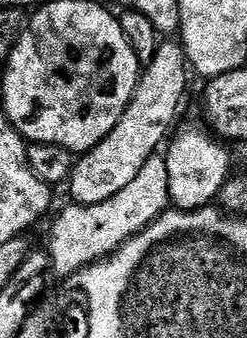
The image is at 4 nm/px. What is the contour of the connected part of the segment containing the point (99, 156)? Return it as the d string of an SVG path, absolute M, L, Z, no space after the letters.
M160 42L153 61L142 68L139 84L135 87L125 113L121 113L121 121L117 121L117 125L113 125L110 133L93 149L82 152L76 158L69 188L75 198L72 200L78 206L101 205L101 201L117 197L117 193L121 193L121 189L127 188L137 173L141 173L145 161L149 161L149 157L156 155L168 142L172 134L171 126L179 115L179 106L187 95L187 75L189 64L182 46L178 42Z

